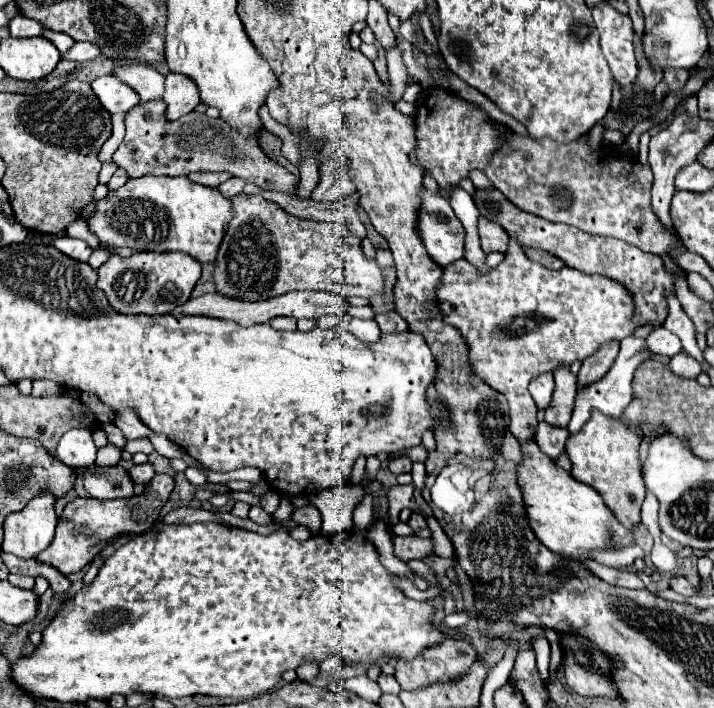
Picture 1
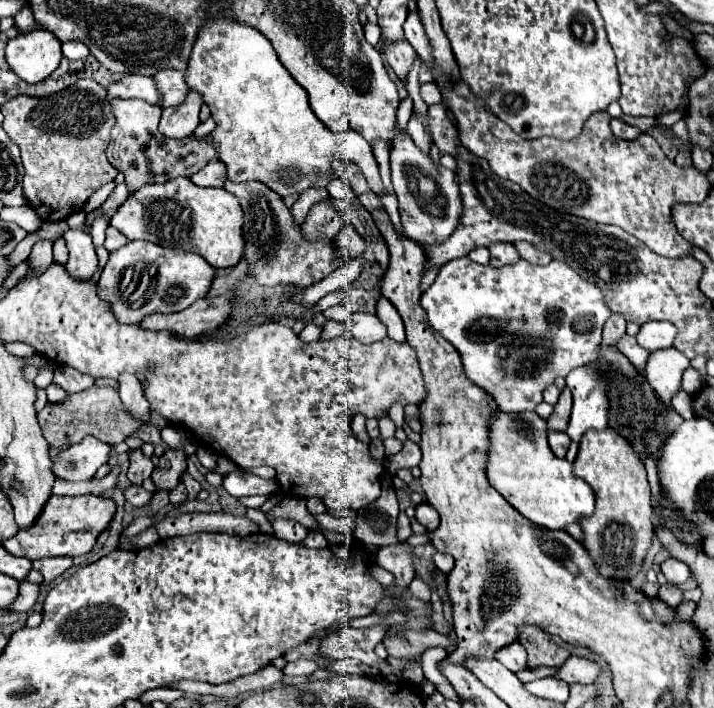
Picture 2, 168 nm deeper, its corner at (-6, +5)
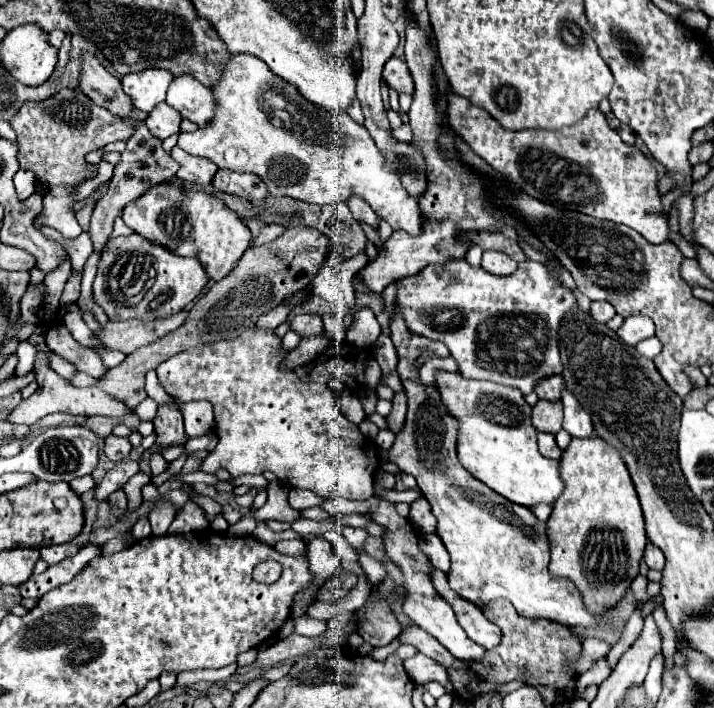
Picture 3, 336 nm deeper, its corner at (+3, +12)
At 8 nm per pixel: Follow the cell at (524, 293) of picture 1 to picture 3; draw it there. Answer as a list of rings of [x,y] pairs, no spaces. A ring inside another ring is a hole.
[[[466,260],[450,264],[426,266],[414,276],[396,280],[396,306],[404,316],[410,332],[440,340],[448,346],[450,354],[460,366],[464,378],[490,380],[504,386],[514,386],[522,394],[530,394],[542,378],[562,372],[558,352],[558,326],[562,316],[576,304],[576,296],[564,284],[552,282],[548,270],[540,262],[524,260],[512,276],[492,276],[484,268],[472,268]]]

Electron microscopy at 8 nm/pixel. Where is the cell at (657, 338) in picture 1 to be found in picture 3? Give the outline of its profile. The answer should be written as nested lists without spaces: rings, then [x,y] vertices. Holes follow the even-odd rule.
[[[630,316],[624,320],[624,324],[618,328],[618,336],[626,344],[638,344],[640,340],[646,340],[654,334],[654,324],[646,316]]]

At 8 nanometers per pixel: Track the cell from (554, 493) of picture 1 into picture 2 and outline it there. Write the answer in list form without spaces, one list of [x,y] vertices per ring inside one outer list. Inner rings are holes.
[[[525,411],[521,415],[505,415],[499,413],[497,419],[491,421],[491,453],[487,477],[493,487],[529,521],[549,531],[565,531],[567,525],[579,523],[583,517],[593,515],[595,511],[595,493],[591,485],[573,475],[573,467],[567,459],[557,459],[547,443],[547,421],[543,421],[537,413]]]

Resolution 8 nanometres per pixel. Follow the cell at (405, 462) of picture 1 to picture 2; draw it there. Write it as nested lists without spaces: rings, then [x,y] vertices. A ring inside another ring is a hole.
[[[405,441],[403,449],[401,449],[397,455],[385,459],[385,469],[387,469],[389,473],[397,473],[399,469],[411,469],[411,467],[417,467],[419,461],[421,461],[419,445],[415,445],[413,441]]]

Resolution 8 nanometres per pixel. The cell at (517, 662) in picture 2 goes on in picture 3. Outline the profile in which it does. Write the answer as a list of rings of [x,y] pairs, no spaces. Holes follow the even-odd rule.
[[[432,570],[430,576],[432,576],[432,582],[434,582],[436,590],[440,592],[440,596],[444,596],[444,600],[454,608],[456,620],[464,628],[468,638],[484,648],[494,648],[502,636],[500,628],[496,624],[488,622],[476,604],[472,604],[470,600],[464,600],[456,592],[452,592],[452,588],[448,588],[448,580],[446,580],[444,572]]]

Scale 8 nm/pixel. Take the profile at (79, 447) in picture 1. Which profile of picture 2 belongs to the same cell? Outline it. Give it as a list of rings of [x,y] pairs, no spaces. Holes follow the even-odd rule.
[[[85,435],[77,445],[67,447],[53,463],[55,477],[65,481],[89,481],[109,459],[111,447],[93,435]]]

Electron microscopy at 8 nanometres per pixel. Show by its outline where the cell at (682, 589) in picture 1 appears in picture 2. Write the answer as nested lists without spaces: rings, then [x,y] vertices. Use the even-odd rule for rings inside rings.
[[[667,559],[667,561],[663,561],[661,571],[663,571],[665,579],[667,579],[669,583],[675,583],[675,585],[681,585],[681,583],[685,583],[687,579],[691,579],[691,569],[689,569],[683,561],[677,561],[677,559]]]

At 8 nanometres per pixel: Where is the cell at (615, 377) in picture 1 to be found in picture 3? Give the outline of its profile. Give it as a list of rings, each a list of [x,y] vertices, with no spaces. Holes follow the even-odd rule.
[[[564,390],[562,404],[564,404],[564,430],[572,438],[594,436],[594,428],[592,428],[592,420],[588,416],[588,412],[584,412],[584,408],[580,408],[576,398],[568,390]]]

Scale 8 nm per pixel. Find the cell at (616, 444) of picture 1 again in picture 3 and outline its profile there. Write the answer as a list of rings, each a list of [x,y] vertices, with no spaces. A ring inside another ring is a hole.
[[[598,436],[588,440],[572,440],[560,458],[560,476],[564,480],[564,492],[552,504],[552,514],[546,522],[548,542],[550,542],[550,576],[568,578],[578,588],[586,610],[592,614],[600,614],[616,606],[630,582],[638,576],[638,564],[646,546],[646,530],[642,508],[638,504],[638,496],[624,468],[624,460],[620,460],[620,452],[614,446],[604,444]]]

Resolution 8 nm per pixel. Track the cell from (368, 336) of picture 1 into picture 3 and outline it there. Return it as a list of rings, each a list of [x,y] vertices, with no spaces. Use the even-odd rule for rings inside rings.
[[[360,308],[354,314],[346,336],[348,336],[348,342],[352,342],[354,346],[370,348],[376,342],[376,338],[380,336],[380,332],[382,332],[382,328],[376,322],[374,312],[370,308]]]

